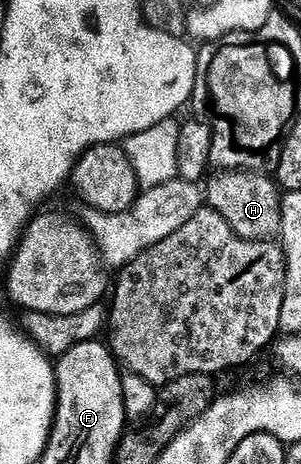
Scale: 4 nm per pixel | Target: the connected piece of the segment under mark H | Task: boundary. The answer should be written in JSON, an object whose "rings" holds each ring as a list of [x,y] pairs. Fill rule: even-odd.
{"rings":[[[227,172],[224,176],[213,176],[205,184],[206,203],[214,212],[221,214],[229,226],[233,226],[238,236],[246,240],[271,240],[280,235],[283,227],[283,202],[281,189],[272,177],[270,180],[255,172]]]}

